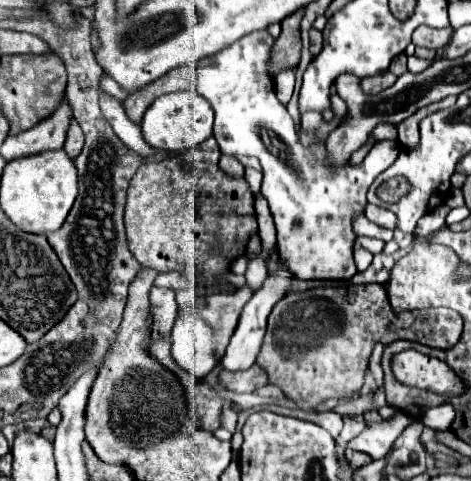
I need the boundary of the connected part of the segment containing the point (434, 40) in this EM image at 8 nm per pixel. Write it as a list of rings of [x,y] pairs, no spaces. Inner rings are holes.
[[[420,26],[420,28],[416,28],[414,34],[412,34],[412,42],[414,42],[416,46],[426,46],[426,48],[440,50],[440,48],[444,48],[444,46],[448,44],[452,32],[454,32],[452,26],[442,28],[442,30],[438,30],[438,28],[428,28],[428,26]]]

